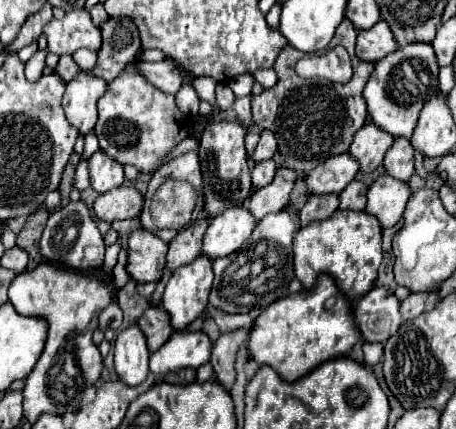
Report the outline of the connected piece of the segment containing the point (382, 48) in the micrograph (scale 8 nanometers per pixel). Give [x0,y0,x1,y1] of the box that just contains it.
[355,20,397,62]

